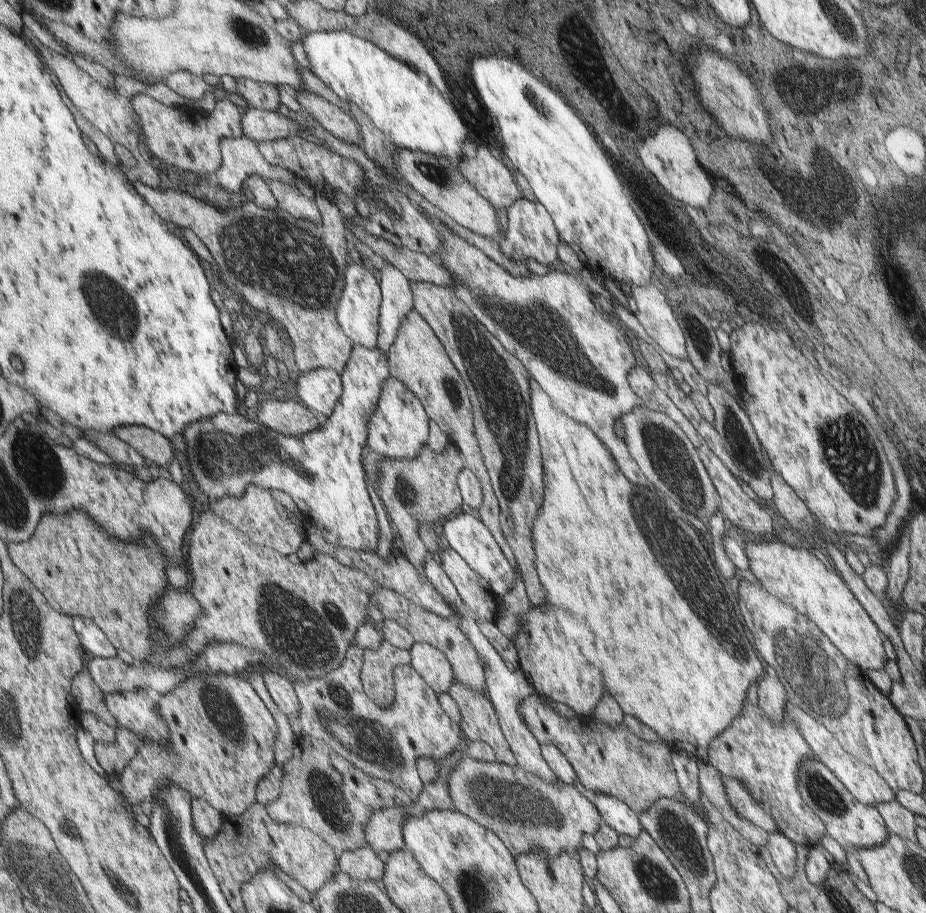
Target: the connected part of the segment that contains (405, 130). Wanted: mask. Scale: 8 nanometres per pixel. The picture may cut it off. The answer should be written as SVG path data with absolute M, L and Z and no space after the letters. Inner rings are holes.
M347 30L308 33L303 46L312 70L346 102L356 104L392 144L448 158L460 166L460 144L468 138L468 130L456 116L454 106L440 96L440 90L424 72Z

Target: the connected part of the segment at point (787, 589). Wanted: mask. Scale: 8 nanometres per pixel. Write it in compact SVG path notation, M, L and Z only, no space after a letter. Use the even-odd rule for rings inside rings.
M741 540L744 545L744 552L748 558L749 569L756 576L758 582L762 584L770 594L776 596L782 602L790 604L798 610L798 612L808 618L828 636L828 640L840 650L846 657L848 662L858 666L862 672L867 673L871 670L884 669L884 662L886 662L886 650L882 644L882 636L880 636L880 629L875 621L872 620L867 609L860 606L860 602L856 600L856 595L852 594L846 584L844 584L843 577L838 572L832 572L830 566L826 568L820 558L814 553L806 549L806 547L790 548L785 542L776 540L764 540L762 542L753 542L751 540Z

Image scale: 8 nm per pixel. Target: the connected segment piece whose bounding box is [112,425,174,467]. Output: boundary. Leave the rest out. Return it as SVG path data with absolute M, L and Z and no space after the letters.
M132 425L122 426L112 432L122 441L134 447L147 462L168 467L174 460L174 448L168 437L152 428Z

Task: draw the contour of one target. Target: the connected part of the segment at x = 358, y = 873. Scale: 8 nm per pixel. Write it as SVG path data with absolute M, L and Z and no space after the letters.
M366 845L354 851L342 852L341 870L355 878L377 881L386 871L386 861Z

